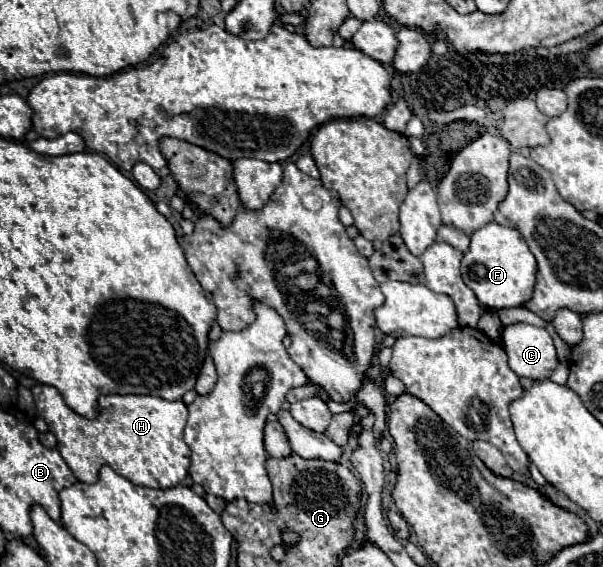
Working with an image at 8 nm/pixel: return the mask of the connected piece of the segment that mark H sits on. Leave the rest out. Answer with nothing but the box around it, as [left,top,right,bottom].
[32,384,190,488]

